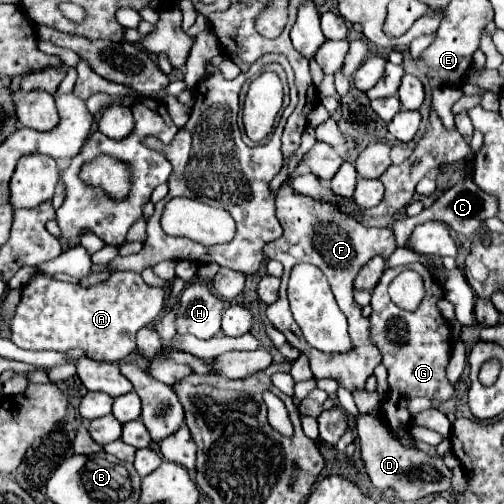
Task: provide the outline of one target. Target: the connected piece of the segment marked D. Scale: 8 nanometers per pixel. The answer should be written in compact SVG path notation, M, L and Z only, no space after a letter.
M367 414L359 416L357 420L357 438L361 442L361 458L365 462L365 470L375 488L391 488L397 498L405 502L415 502L423 496L443 494L451 490L453 472L443 464L439 456L427 456L421 450L407 450L397 440L387 434L387 428L381 420L371 418Z

